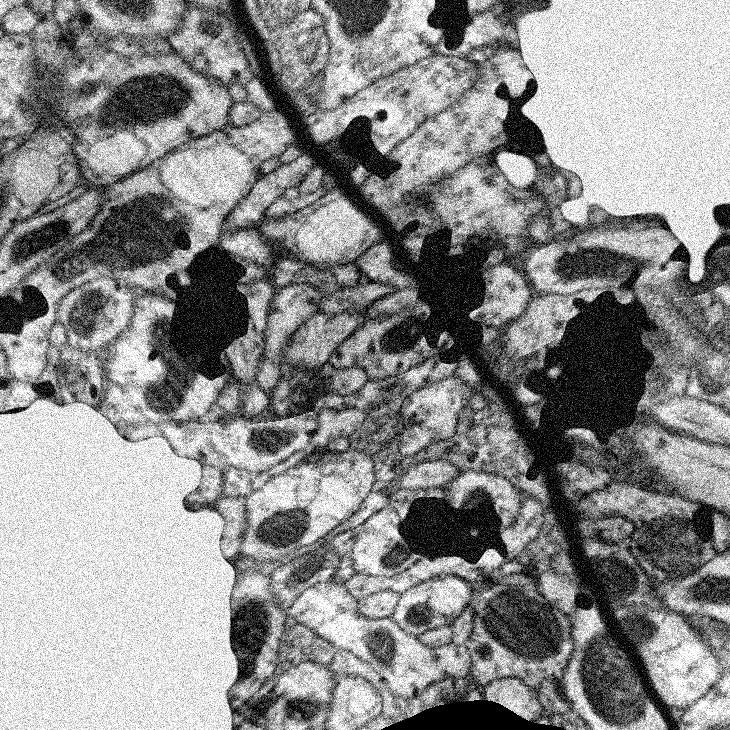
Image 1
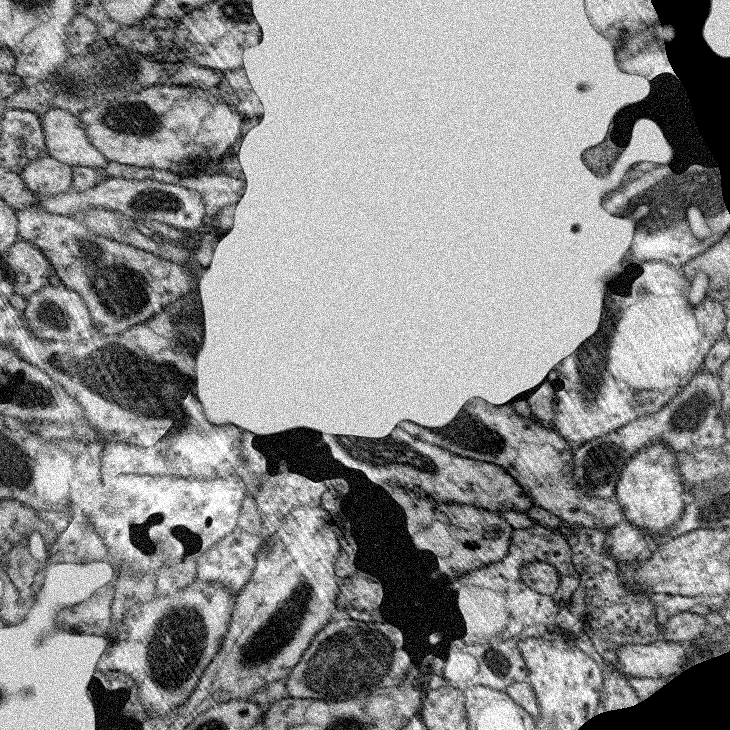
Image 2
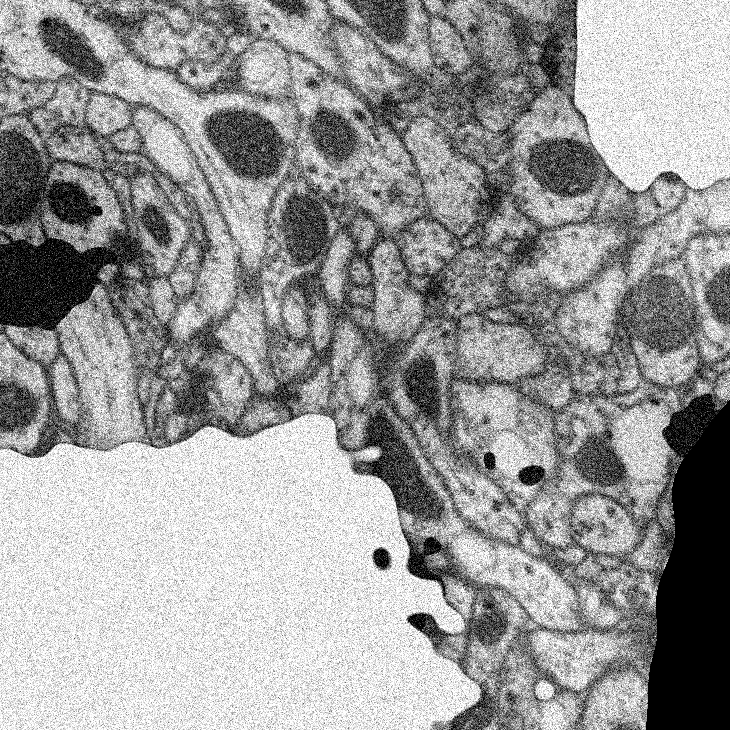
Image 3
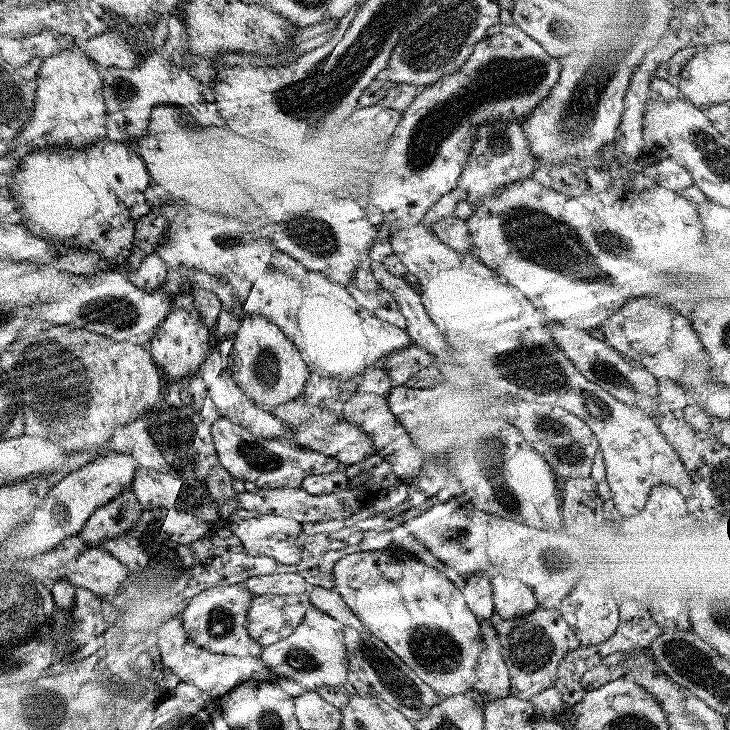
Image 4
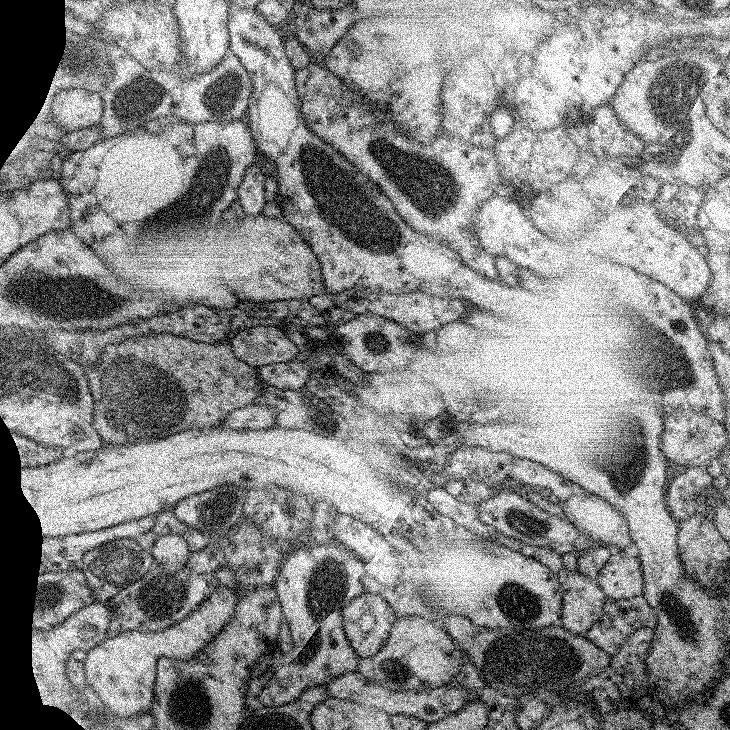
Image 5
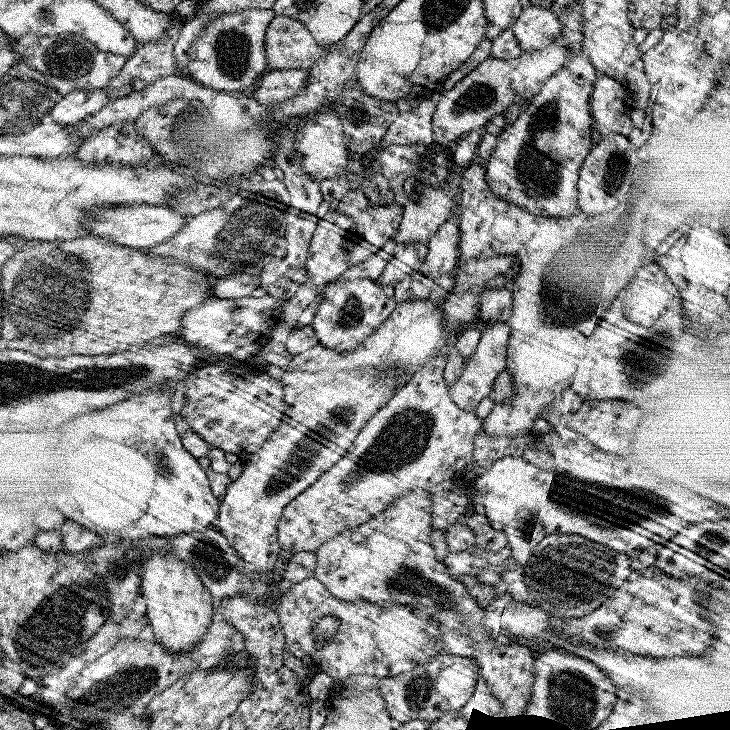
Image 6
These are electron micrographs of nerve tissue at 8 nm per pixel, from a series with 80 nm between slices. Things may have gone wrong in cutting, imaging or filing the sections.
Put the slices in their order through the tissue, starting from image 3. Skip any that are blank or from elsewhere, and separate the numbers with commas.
3, 5, 2, 6, 1, 4

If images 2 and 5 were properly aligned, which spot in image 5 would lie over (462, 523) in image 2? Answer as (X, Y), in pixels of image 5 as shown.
(377, 66)

